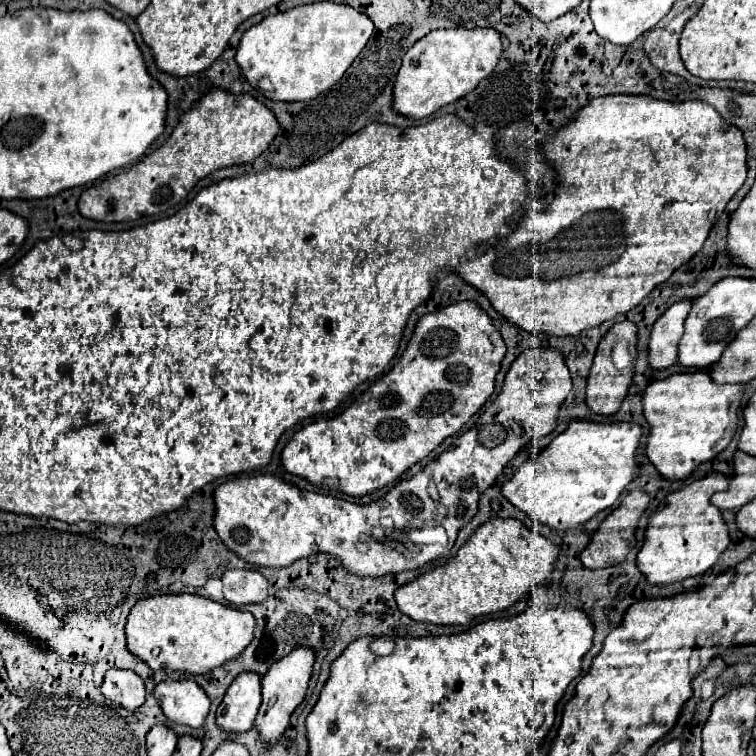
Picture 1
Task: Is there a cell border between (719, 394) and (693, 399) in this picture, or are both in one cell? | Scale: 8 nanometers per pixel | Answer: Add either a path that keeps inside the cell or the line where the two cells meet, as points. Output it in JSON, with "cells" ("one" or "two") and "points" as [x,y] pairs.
{"cells":"one","points":[[708,401]]}

